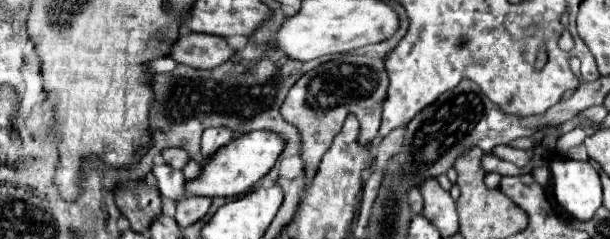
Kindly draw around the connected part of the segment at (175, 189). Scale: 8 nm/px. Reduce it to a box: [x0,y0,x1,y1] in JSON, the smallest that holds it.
[152,164,184,200]

